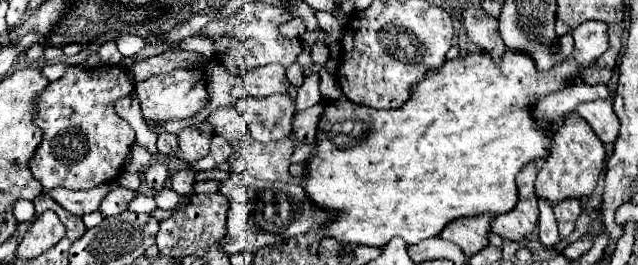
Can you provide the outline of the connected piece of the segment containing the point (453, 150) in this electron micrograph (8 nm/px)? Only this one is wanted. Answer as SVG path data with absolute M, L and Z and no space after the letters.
M588 20L576 28L570 28L568 34L574 38L574 52L570 54L570 58L564 64L552 66L550 70L538 70L534 60L530 58L530 54L524 54L522 50L512 50L506 48L500 60L494 60L488 52L466 52L462 56L456 56L454 60L446 60L436 72L430 72L424 76L424 80L420 84L414 86L414 94L412 98L396 110L374 110L368 106L360 106L350 102L348 98L340 98L336 102L328 102L324 106L324 116L320 120L320 128L318 128L318 140L316 140L316 150L314 154L308 158L306 164L306 174L304 174L304 188L308 192L308 196L312 198L312 202L320 208L328 208L338 212L338 216L334 218L334 222L328 222L324 226L326 234L332 238L338 238L342 242L352 242L352 244L364 244L364 246L386 246L394 236L404 238L408 244L418 244L420 240L426 238L434 238L438 236L446 224L458 220L458 218L470 218L470 216L480 216L480 214L506 214L510 210L514 210L514 206L518 204L518 188L516 188L516 174L530 162L542 160L550 154L550 144L552 144L552 132L554 128L542 128L536 124L536 118L532 116L532 108L536 106L536 102L540 98L544 98L546 94L552 94L556 90L562 90L566 86L570 86L576 78L580 78L580 68L590 66L594 60L598 60L608 48L608 24L600 22L600 20Z

